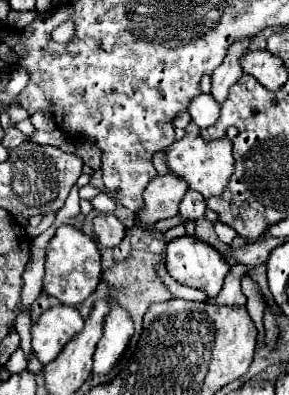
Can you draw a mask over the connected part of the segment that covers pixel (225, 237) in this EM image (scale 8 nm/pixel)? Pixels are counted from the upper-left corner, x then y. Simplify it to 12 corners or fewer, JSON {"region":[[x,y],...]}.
{"region":[[218,221],[216,235],[220,241],[230,243],[236,237],[230,225]]}

